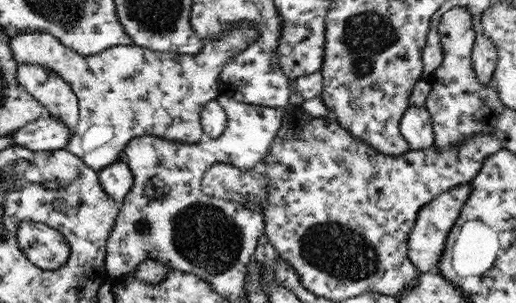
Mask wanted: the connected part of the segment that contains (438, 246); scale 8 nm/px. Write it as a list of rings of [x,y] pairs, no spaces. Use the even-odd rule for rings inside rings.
[[[469,186],[453,187],[451,190],[437,195],[436,199],[430,202],[420,212],[419,218],[415,220],[416,224],[412,228],[408,243],[408,256],[411,258],[412,263],[420,270],[420,273],[435,273],[440,270],[439,262],[441,260],[441,255],[445,250],[447,235],[451,228],[453,228],[457,218],[459,218],[463,204],[465,204],[469,198]]]

